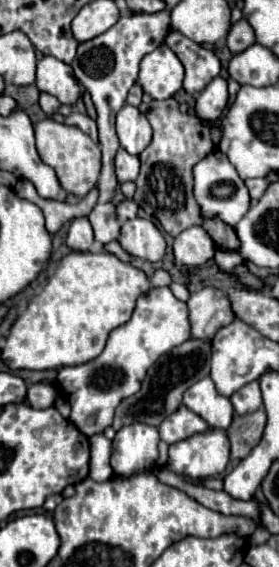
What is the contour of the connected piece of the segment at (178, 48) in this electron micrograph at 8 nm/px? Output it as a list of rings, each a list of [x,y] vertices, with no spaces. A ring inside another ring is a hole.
[[[172,29],[166,37],[166,45],[176,53],[186,69],[186,93],[200,93],[220,73],[220,59],[210,49],[204,49],[200,43],[184,37],[180,31]]]

